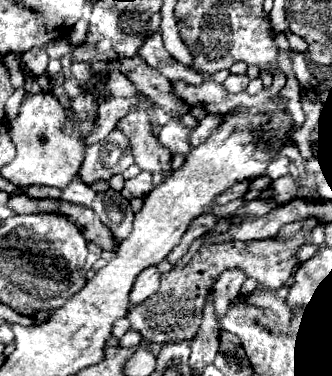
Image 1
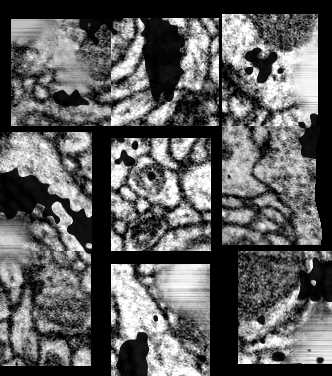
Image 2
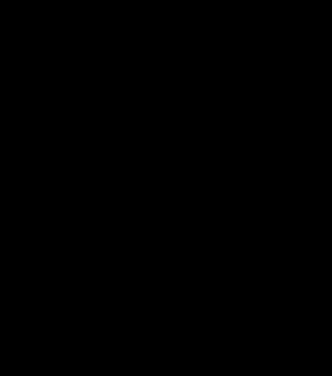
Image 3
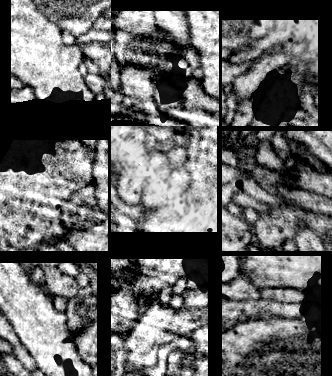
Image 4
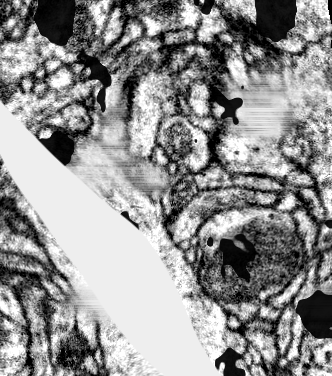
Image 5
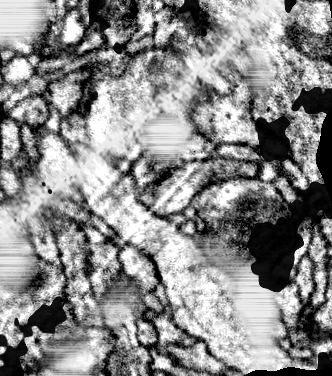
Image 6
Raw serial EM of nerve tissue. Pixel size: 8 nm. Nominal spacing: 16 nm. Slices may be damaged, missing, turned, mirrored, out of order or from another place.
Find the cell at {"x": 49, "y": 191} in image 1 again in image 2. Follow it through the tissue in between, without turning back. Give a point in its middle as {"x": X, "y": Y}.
{"x": 226, "y": 201}

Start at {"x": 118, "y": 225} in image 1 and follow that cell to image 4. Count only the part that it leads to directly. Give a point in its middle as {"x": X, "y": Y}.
{"x": 88, "y": 307}

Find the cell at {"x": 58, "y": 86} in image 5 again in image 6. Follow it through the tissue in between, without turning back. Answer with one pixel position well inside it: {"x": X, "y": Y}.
{"x": 18, "y": 69}

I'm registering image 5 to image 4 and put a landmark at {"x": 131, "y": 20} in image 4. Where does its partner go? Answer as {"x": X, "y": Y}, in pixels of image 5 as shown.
{"x": 60, "y": 323}

